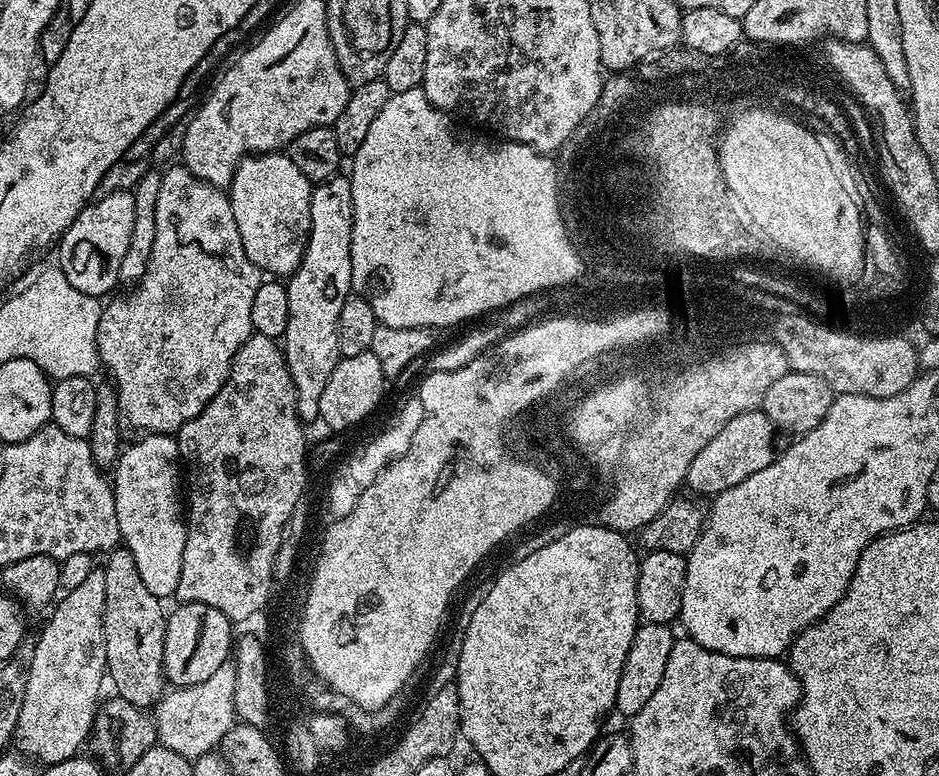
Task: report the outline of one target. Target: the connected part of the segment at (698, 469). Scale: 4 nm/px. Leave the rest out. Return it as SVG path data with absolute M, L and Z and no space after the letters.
M763 410L743 412L730 418L730 422L726 422L726 426L722 426L722 430L718 430L718 434L710 438L710 442L706 442L706 447L694 458L694 462L690 462L687 487L692 487L700 496L715 498L730 490L730 486L746 482L750 474L758 474L758 470L770 466L774 459L772 435L772 423L768 421L768 415Z

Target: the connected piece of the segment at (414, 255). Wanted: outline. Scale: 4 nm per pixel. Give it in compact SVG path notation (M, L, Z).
M423 87L393 92L389 95L386 106L382 106L378 118L374 118L362 146L358 146L355 156L350 160L354 202L350 238L352 286L355 295L361 296L370 306L370 310L374 310L377 321L386 328L448 328L451 324L472 320L483 312L494 311L495 308L504 310L515 300L534 295L535 292L560 289L560 280L576 276L576 256L572 256L572 248L568 248L568 240L564 240L564 232L560 232L560 220L556 220L556 204L552 204L552 187L548 184L546 161L529 152L529 148L499 147L491 139L467 140L456 133L452 120L449 113L440 111L428 101Z

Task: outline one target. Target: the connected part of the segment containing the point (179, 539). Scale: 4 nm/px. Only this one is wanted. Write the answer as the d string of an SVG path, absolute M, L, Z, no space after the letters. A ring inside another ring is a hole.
M175 435L147 436L145 440L136 440L123 449L114 465L116 480L116 513L120 527L120 539L123 547L134 554L134 562L138 566L138 574L150 590L150 594L161 598L175 597L178 578L182 578L182 550L186 546L186 504L182 499L182 461L180 447L176 444Z

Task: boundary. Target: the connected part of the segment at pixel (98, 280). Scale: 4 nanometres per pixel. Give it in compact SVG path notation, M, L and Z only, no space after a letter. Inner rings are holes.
M131 191L102 196L85 204L78 218L74 218L58 241L58 266L68 276L70 286L74 286L74 290L82 290L82 294L97 298L107 297L107 292L117 287L122 257L126 255L126 246L130 246L130 230L134 230L134 198Z

